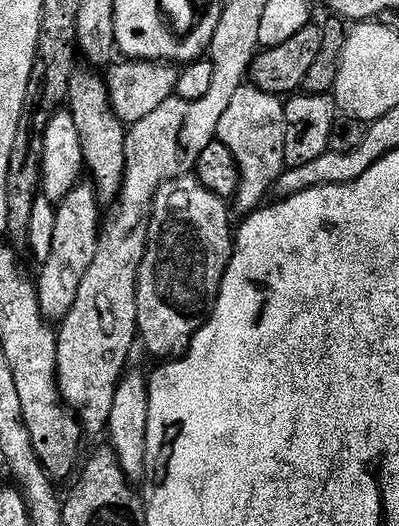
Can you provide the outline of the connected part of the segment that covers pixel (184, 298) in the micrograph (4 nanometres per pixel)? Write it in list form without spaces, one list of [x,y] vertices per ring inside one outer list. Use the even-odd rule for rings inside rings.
[[[189,174],[179,176],[173,180],[168,180],[158,190],[156,200],[152,204],[152,219],[148,222],[148,245],[146,246],[146,254],[142,258],[142,266],[138,274],[138,286],[136,287],[136,297],[138,298],[138,322],[136,330],[139,339],[142,341],[142,348],[149,352],[152,356],[157,356],[157,361],[167,362],[173,358],[179,358],[187,352],[188,347],[192,344],[192,339],[196,336],[196,331],[208,321],[212,315],[212,307],[216,304],[216,299],[220,293],[222,286],[222,278],[228,269],[228,263],[232,257],[232,245],[234,243],[234,223],[228,217],[229,205],[221,200],[219,196],[215,196],[210,190],[206,190],[206,186],[202,186],[202,182],[197,180],[195,175]]]

